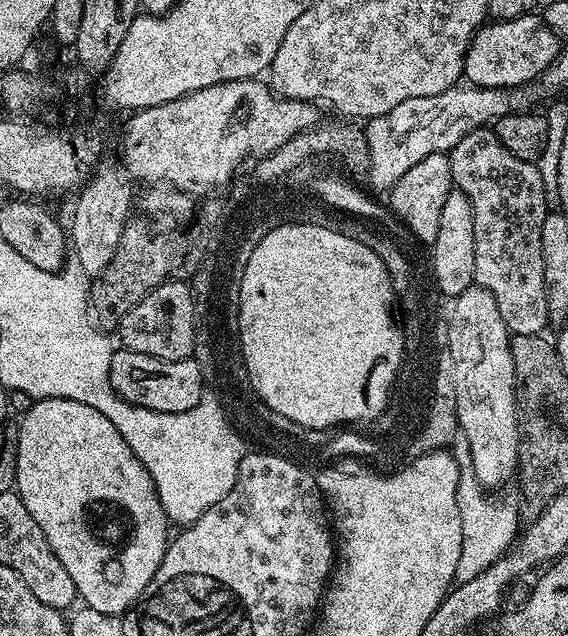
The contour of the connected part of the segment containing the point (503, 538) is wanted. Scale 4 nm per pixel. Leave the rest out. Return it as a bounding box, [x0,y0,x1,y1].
[451,434,519,584]

